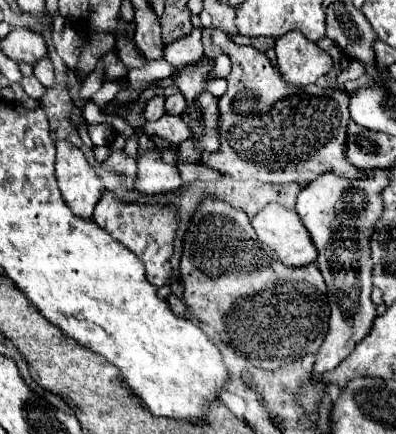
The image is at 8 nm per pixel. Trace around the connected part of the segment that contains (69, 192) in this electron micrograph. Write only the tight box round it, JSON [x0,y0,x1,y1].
[55,139,103,219]

